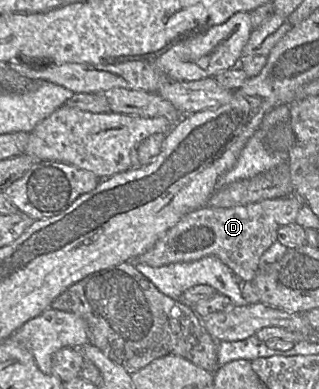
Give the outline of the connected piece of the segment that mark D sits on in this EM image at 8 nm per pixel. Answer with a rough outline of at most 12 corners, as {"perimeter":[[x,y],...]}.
{"perimeter":[[294,194],[185,215],[133,263],[214,255],[251,281]]}

